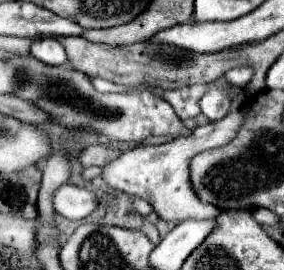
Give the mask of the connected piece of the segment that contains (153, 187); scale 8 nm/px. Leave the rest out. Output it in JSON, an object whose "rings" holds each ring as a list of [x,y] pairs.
{"rings":[[[244,93],[236,95],[232,99],[230,113],[224,119],[196,127],[190,137],[178,137],[178,139],[172,139],[172,141],[162,143],[162,145],[144,145],[144,147],[124,151],[120,157],[116,157],[114,161],[104,165],[102,179],[118,191],[142,197],[148,203],[152,203],[156,213],[164,221],[180,223],[180,221],[186,221],[186,219],[216,217],[220,213],[220,209],[214,207],[214,205],[202,203],[198,199],[198,195],[194,193],[192,185],[190,185],[190,161],[192,161],[194,155],[202,153],[202,151],[208,151],[208,149],[222,147],[236,137],[238,129],[242,127],[244,117],[246,117],[244,101],[246,101]]]}

